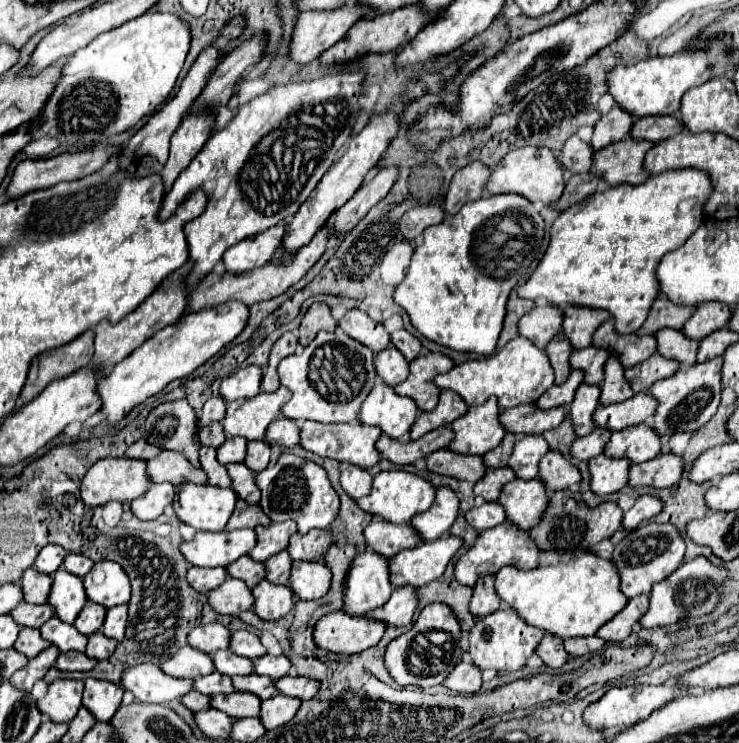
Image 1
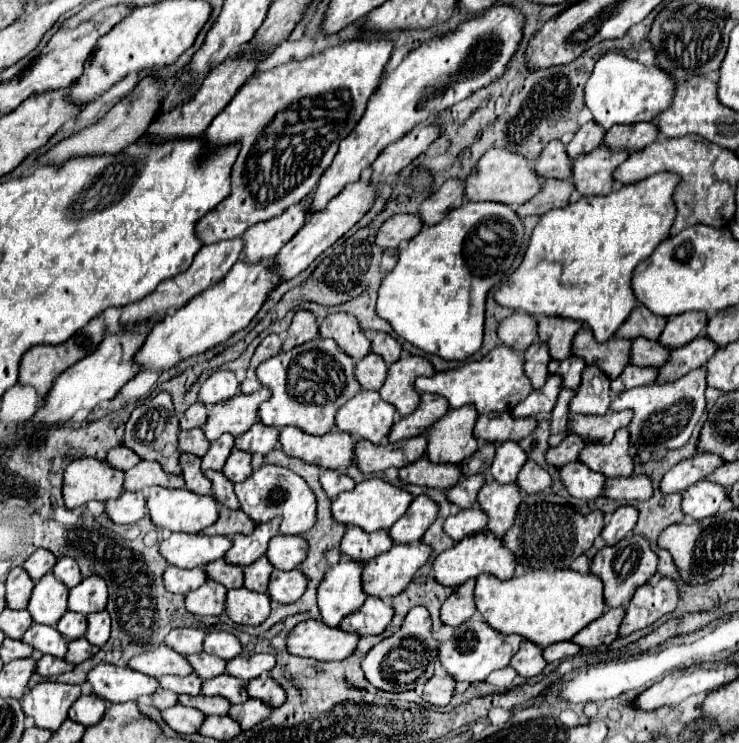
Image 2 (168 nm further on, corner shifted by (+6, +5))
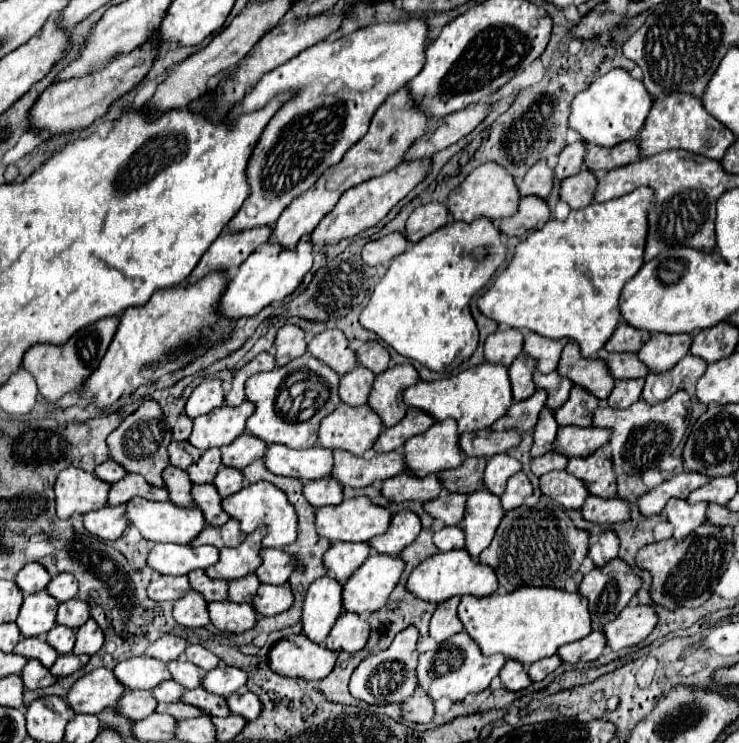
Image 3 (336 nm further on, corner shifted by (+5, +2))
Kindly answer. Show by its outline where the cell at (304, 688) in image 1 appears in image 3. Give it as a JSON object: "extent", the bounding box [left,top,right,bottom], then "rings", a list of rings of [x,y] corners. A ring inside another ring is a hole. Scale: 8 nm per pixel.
{"extent":[227,691,261,721],"rings":[[[245,691],[241,695],[233,693],[227,697],[227,703],[229,703],[229,711],[233,715],[241,715],[245,721],[253,721],[261,713],[261,701],[251,691]]]}

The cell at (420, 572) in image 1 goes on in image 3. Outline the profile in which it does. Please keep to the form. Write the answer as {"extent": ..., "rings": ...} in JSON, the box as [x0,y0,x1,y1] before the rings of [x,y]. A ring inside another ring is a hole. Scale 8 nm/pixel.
{"extent":[343,553,405,613],"rings":[[[371,553],[343,585],[343,611],[373,613],[383,607],[397,585],[405,563],[399,557]]]}

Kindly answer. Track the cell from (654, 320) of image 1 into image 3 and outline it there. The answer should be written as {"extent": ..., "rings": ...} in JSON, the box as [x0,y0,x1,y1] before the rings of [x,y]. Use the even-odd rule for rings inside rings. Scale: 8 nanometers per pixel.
{"extent":[605,323,649,353],"rings":[[[619,323],[611,339],[605,343],[605,349],[609,353],[637,353],[649,337],[647,331],[637,331],[627,323]]]}

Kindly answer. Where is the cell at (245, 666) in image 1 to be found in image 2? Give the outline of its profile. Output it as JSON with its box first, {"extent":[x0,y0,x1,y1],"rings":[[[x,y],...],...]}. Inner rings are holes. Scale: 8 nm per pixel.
{"extent":[188,652,226,680],"rings":[[[206,652],[190,654],[188,660],[190,660],[190,664],[194,666],[194,672],[196,672],[202,680],[208,680],[208,678],[214,678],[214,676],[218,676],[218,674],[224,674],[224,668],[226,668],[226,662],[224,662],[224,660],[220,660],[218,656],[206,654]]]}

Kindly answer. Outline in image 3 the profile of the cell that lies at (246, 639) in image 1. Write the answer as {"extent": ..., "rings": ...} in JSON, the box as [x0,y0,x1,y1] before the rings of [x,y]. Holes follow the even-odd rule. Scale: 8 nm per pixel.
{"extent":[183,645,219,671],"rings":[[[189,645],[189,647],[185,649],[183,657],[185,657],[187,661],[191,661],[193,665],[201,667],[203,671],[211,671],[211,669],[215,669],[215,667],[219,665],[219,657],[213,655],[211,651],[207,651],[205,647],[199,647],[199,645]]]}

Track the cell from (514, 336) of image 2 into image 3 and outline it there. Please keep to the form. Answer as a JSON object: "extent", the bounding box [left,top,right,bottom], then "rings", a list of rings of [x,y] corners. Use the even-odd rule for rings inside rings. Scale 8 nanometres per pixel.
{"extent":[485,329,523,365],"rings":[[[503,329],[487,337],[485,341],[485,361],[489,363],[501,363],[507,365],[513,363],[513,359],[523,351],[521,349],[523,335],[517,329]]]}

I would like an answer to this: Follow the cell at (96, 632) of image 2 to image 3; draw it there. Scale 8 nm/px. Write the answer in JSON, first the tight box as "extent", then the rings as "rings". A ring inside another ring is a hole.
{"extent":[73,619,103,655],"rings":[[[89,619],[85,625],[81,625],[77,629],[77,641],[73,647],[75,655],[95,655],[103,645],[103,631],[99,629],[99,625]]]}

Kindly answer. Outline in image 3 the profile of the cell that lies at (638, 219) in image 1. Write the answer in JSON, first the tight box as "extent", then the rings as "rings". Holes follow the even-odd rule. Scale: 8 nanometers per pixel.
{"extent":[477,187,653,359],"rings":[[[639,187],[613,201],[591,203],[585,209],[571,211],[563,223],[557,219],[547,221],[517,245],[505,271],[495,279],[493,287],[477,299],[477,309],[495,323],[505,323],[513,329],[529,329],[547,339],[567,337],[579,345],[585,359],[593,357],[613,335],[621,319],[619,295],[623,285],[633,279],[643,265],[651,195],[653,191],[649,187]]]}

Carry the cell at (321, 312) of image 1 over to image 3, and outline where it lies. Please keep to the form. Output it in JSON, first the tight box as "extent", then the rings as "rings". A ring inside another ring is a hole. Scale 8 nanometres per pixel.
{"extent":[275,325,307,367],"rings":[[[283,325],[275,335],[275,363],[277,367],[285,367],[289,361],[301,357],[307,349],[303,329],[295,325]]]}

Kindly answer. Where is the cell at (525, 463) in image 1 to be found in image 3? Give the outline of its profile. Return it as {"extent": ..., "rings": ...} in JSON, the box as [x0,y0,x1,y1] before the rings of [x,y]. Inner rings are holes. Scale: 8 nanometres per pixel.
{"extent":[483,453,521,495],"rings":[[[507,453],[495,455],[493,459],[489,459],[485,473],[483,473],[483,483],[487,487],[487,491],[491,491],[493,495],[501,495],[505,491],[507,479],[511,475],[515,475],[517,471],[521,471],[521,463],[517,459],[513,459]]]}

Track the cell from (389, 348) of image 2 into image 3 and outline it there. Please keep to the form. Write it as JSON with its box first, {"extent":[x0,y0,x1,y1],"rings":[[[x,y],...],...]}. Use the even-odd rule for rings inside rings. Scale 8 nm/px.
{"extent":[355,341,391,375],"rings":[[[377,341],[363,343],[363,345],[357,349],[355,355],[357,355],[359,365],[363,365],[363,367],[369,369],[369,371],[373,371],[375,375],[381,373],[381,371],[385,371],[387,365],[389,365],[389,361],[391,361],[387,349],[385,349],[381,343],[377,343]]]}

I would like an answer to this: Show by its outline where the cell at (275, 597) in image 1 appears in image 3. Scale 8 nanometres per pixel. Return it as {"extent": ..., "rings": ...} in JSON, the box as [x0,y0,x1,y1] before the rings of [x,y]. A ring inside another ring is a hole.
{"extent":[209,603,255,633],"rings":[[[209,603],[209,619],[223,633],[245,633],[255,625],[255,609],[249,603]]]}

